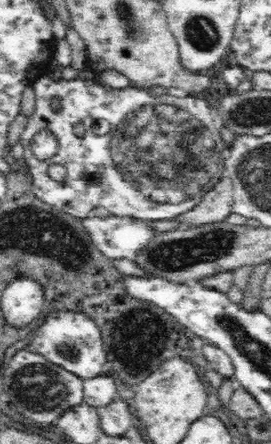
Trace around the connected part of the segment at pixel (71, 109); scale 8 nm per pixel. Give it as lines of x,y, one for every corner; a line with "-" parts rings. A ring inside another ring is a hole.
48,73
38,76
32,87
35,106
20,139
24,144
23,161
32,175
32,193
58,211
86,219
94,207
104,207
111,215
120,217
149,222
173,221
195,209
203,195
214,189
225,174
222,160
227,155
228,145
215,128
211,104
203,95
154,97
141,87
116,89
98,85
80,75
74,79
52,79
-
54,101
58,101
58,109
54,109
-
76,125
84,127
83,136
74,135
-
40,131
51,133
57,141
56,153
43,160
38,159
32,150
32,139
-
52,164
66,168
62,181
54,181
48,175
48,167

